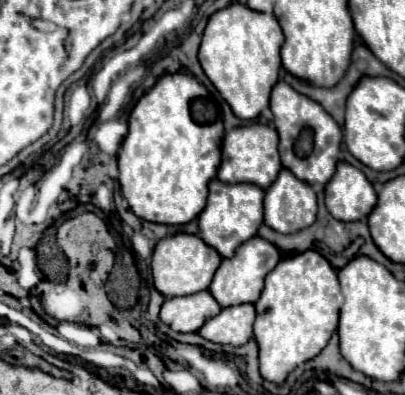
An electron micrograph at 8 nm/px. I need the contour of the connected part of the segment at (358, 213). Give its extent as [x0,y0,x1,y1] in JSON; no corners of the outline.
[325,161,377,221]

